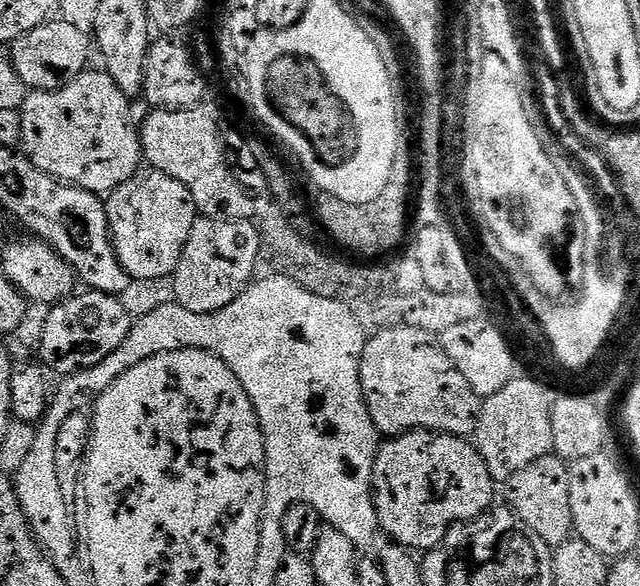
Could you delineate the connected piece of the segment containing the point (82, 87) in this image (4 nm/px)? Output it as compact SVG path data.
M85 70L66 86L53 92L29 91L24 106L19 110L22 118L22 152L28 161L47 176L74 188L84 188L97 194L111 194L122 182L135 176L142 168L138 120L132 117L130 98L115 85L105 70Z

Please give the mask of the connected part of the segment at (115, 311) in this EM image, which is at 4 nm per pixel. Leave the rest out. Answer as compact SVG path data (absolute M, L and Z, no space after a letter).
M84 290L84 293L73 294L66 300L60 301L51 309L52 312L44 320L44 329L40 332L40 348L38 344L38 356L43 367L49 373L60 372L61 377L67 377L72 373L84 371L87 368L98 366L103 359L110 358L116 350L126 342L127 336L133 326L133 317L128 317L124 309L123 299L120 296L107 296L105 292Z

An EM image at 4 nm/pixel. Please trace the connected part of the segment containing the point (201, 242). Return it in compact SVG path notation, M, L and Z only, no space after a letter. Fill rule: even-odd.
M200 216L190 230L190 238L186 238L186 246L182 250L182 258L178 262L174 275L171 277L172 292L175 303L181 304L191 312L217 312L230 302L238 299L253 283L257 275L256 264L261 263L259 227L255 228L252 220L211 220L209 216Z

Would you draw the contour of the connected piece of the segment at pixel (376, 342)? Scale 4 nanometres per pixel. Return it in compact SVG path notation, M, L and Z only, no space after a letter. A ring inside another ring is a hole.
M417 328L381 329L377 336L367 337L360 359L362 394L381 437L417 430L471 437L480 421L482 397L444 356L433 333Z

